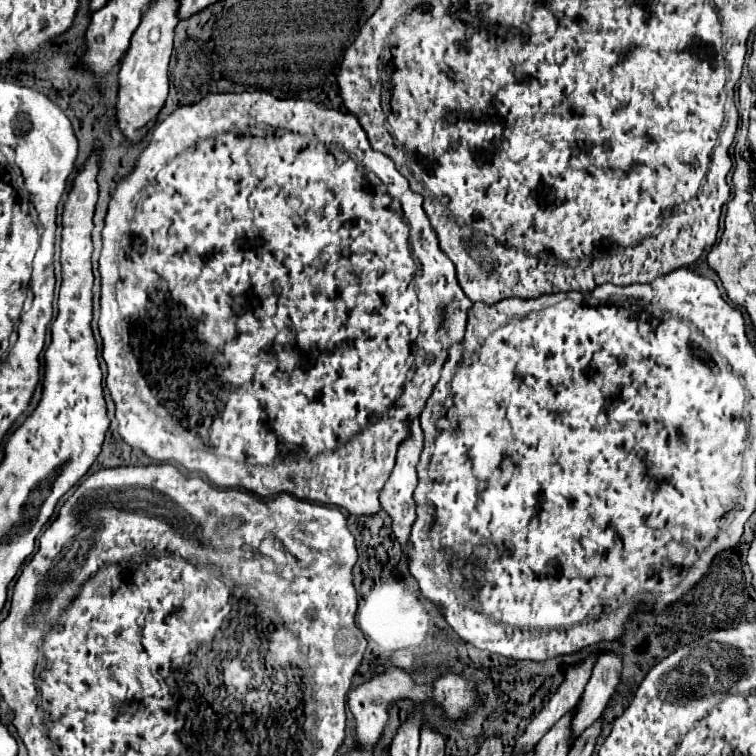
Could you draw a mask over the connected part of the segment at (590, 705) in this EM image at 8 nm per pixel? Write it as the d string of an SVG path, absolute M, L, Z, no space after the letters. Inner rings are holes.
M602 653L592 669L592 677L584 687L584 693L572 713L572 741L576 741L584 729L588 729L606 709L608 699L612 697L620 681L622 657L616 653Z

